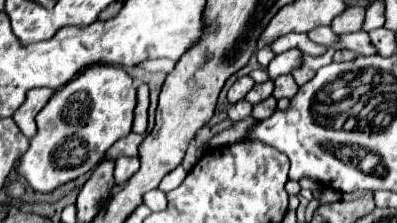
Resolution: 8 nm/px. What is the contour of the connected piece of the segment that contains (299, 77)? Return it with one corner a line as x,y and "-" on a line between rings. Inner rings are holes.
329,48
322,57
316,57
316,59
308,59
304,57
304,65
296,71
292,71
292,77
296,79
298,85
304,85
306,81
311,80
317,73
319,68
332,63
332,55
334,55
335,49

